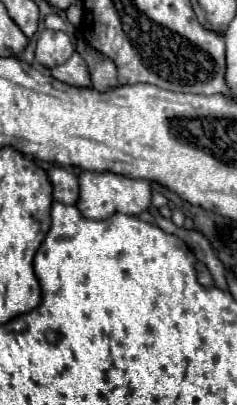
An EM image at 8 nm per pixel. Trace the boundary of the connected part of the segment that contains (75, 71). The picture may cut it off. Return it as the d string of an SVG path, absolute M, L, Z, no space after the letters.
M74 53L64 65L50 69L50 75L54 79L60 79L62 83L76 83L76 87L92 87L92 79L88 79L88 65L84 63L84 59L80 59L78 53Z

